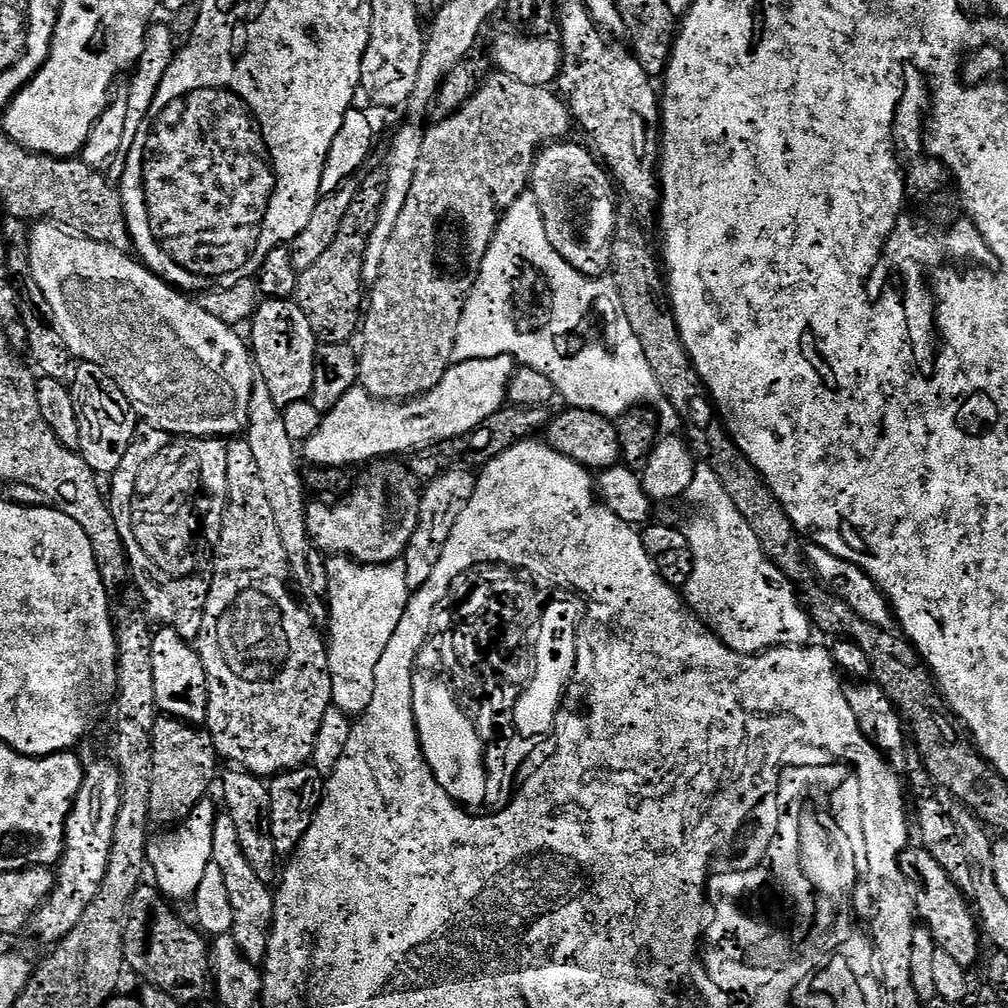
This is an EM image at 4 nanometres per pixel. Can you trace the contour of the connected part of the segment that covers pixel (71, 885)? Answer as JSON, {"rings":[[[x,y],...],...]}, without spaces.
{"rings":[[[105,759],[102,760],[94,760],[85,765],[84,778],[81,784],[83,793],[97,792],[100,797],[106,799],[98,810],[99,819],[94,826],[95,836],[92,844],[88,845],[82,854],[78,850],[72,851],[71,849],[69,851],[68,857],[65,857],[61,863],[52,895],[48,897],[44,907],[36,913],[32,920],[34,928],[36,924],[36,930],[41,940],[48,943],[48,946],[60,943],[66,934],[78,924],[87,906],[90,906],[90,902],[97,896],[106,872],[106,863],[108,863],[108,825],[116,818],[119,807],[117,802],[118,774],[115,769],[111,768],[110,770],[108,766],[110,764]]]}

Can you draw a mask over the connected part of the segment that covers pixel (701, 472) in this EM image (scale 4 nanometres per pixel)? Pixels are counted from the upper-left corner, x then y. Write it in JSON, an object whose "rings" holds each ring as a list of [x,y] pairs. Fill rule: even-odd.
{"rings":[[[701,462],[696,464],[696,474],[692,477],[686,496],[696,503],[697,508],[686,527],[688,551],[692,553],[692,573],[688,576],[687,584],[683,585],[682,592],[688,607],[728,648],[738,653],[752,655],[782,645],[805,645],[809,641],[812,623],[807,609],[798,601],[797,589],[763,552],[754,531],[750,530],[710,466]]]}

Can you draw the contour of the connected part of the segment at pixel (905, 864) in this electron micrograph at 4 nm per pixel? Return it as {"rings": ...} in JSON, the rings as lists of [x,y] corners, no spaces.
{"rings":[[[909,846],[900,853],[900,872],[909,885],[912,883],[916,887],[915,915],[923,921],[929,934],[935,938],[937,949],[950,954],[950,958],[954,958],[954,962],[958,962],[966,970],[971,969],[971,964],[980,956],[982,933],[969,901],[951,881],[946,870],[921,846]]]}

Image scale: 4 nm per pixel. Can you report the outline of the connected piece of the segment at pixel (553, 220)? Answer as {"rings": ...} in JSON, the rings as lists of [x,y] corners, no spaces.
{"rings":[[[568,143],[547,145],[537,155],[532,166],[530,196],[536,201],[544,223],[544,233],[552,249],[570,267],[588,274],[593,271],[591,268],[609,263],[618,210],[608,204],[614,188],[607,179],[600,180],[606,176],[606,172],[597,157],[591,151],[580,152],[578,145]]]}

